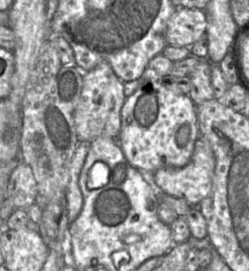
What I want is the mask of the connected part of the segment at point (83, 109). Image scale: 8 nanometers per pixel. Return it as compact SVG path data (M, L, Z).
M102 62L83 77L82 90L74 111L74 123L79 141L92 142L99 137L117 139L121 129L121 109L126 100L124 83L112 67Z

